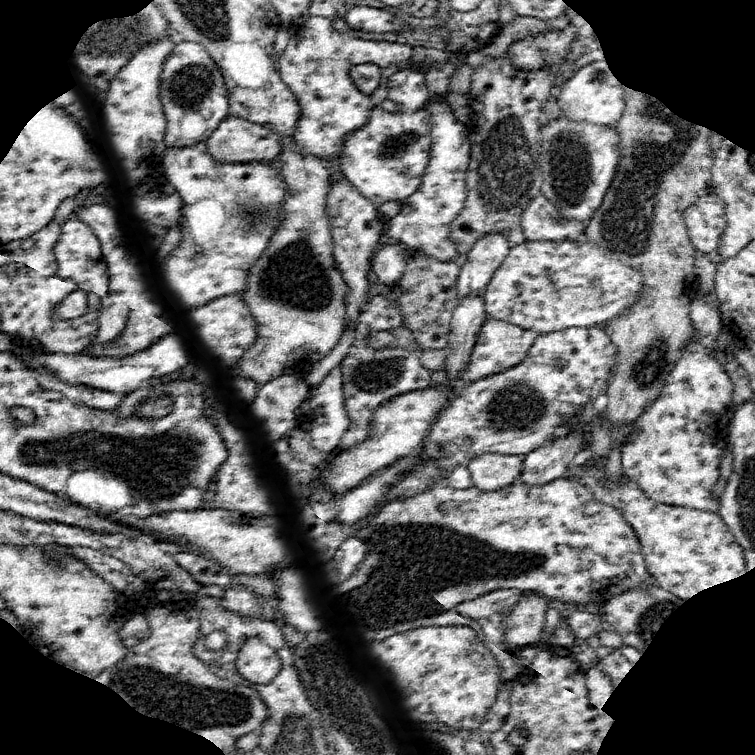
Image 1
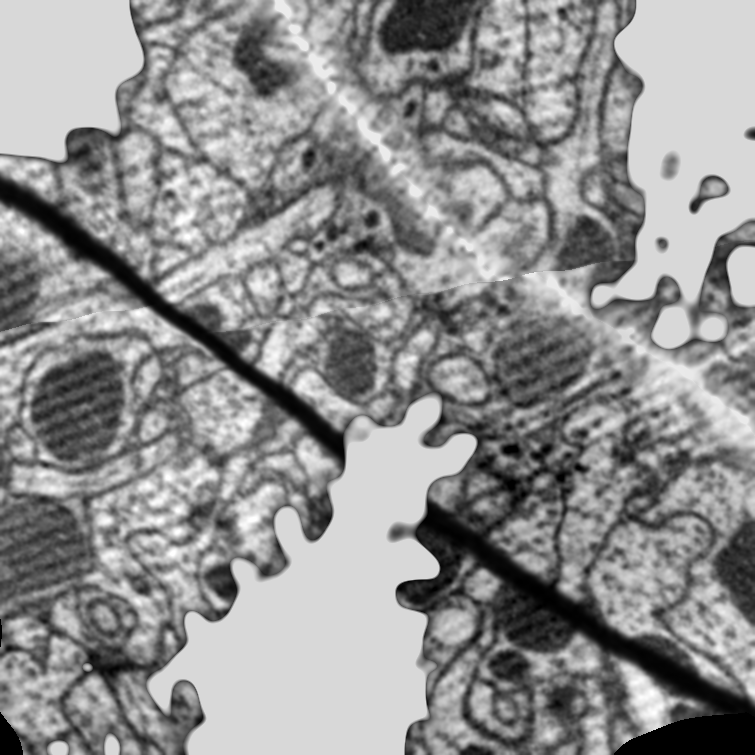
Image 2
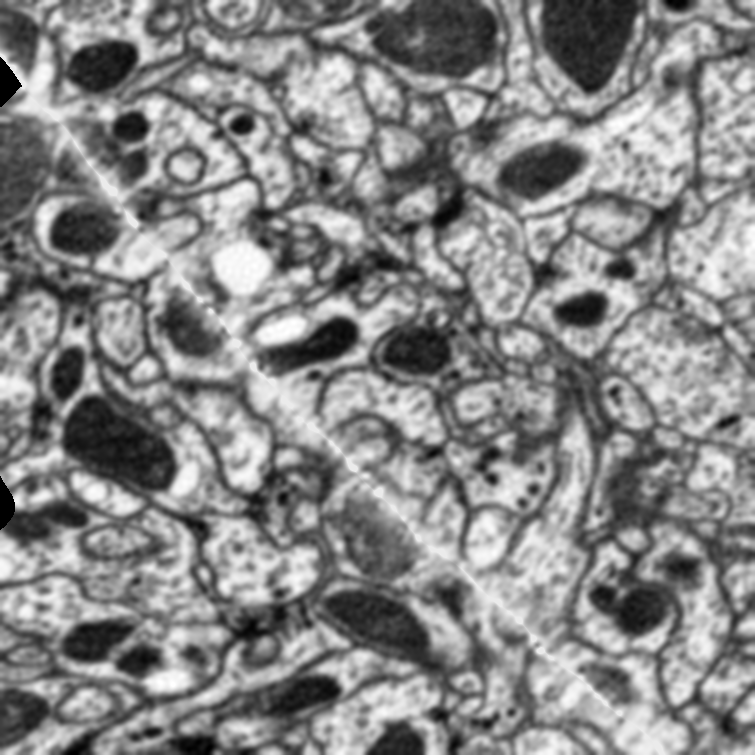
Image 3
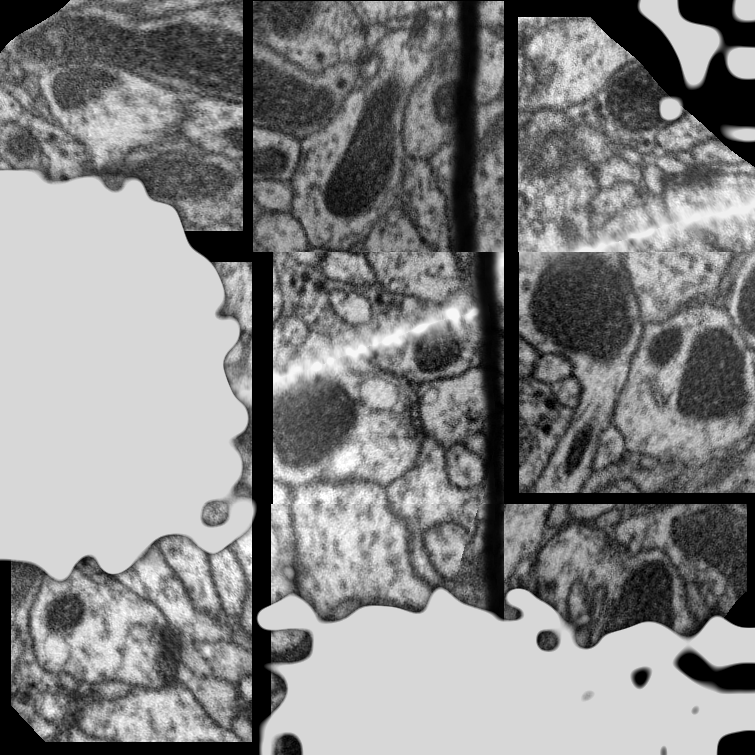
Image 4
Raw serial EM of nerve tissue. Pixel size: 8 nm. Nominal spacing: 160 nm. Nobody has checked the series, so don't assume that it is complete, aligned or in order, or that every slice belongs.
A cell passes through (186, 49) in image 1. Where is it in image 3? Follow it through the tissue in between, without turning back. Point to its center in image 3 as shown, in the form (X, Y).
(85, 233)

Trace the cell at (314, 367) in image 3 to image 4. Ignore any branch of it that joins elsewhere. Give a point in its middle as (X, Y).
(311, 420)

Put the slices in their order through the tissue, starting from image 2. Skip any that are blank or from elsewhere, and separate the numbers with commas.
2, 3, 4, 1

